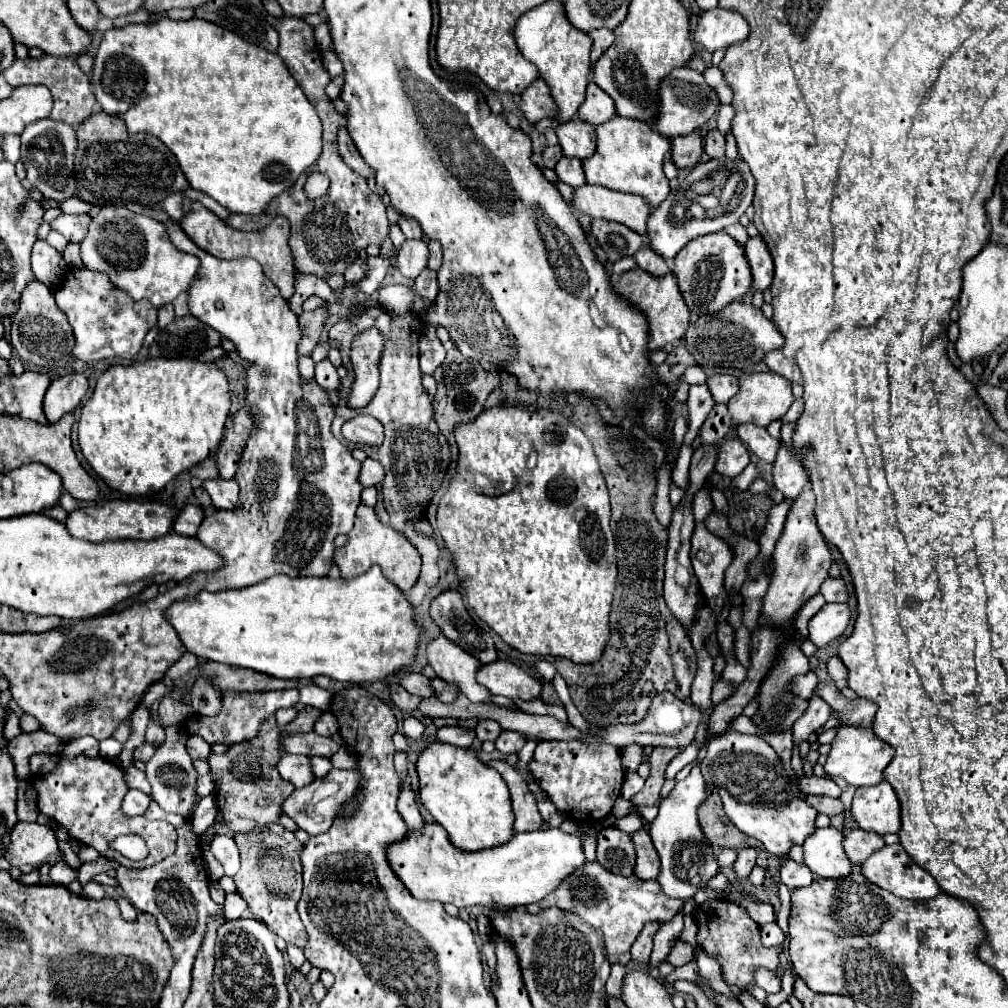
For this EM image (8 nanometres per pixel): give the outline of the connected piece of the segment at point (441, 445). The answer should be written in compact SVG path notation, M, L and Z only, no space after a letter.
M370 307L358 317L348 317L344 321L338 321L330 329L330 339L340 341L340 355L346 371L352 369L348 357L352 339L360 331L370 327L380 329L386 341L380 359L380 389L376 397L370 401L370 405L366 405L364 409L350 409L346 405L346 395L348 395L346 377L340 379L338 403L334 405L336 417L332 421L332 433L344 445L352 447L352 441L346 441L340 433L342 425L348 419L356 417L358 413L368 413L374 415L384 425L384 443L378 447L362 445L362 449L366 451L368 457L380 461L382 467L386 469L386 477L382 481L382 497L390 519L396 519L396 523L402 521L404 527L414 527L414 521L426 513L432 495L436 493L436 485L450 465L450 445L434 421L432 401L422 387L422 371L418 365L418 339L422 331L420 317L416 313L408 313L404 317L390 317L382 307Z

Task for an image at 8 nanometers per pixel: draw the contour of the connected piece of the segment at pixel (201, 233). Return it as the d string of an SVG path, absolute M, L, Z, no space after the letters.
M194 201L190 213L182 219L182 229L186 231L186 235L204 251L212 253L214 257L220 259L240 259L240 257L252 257L256 259L262 269L264 275L280 289L284 299L290 299L294 293L294 257L290 253L290 245L288 245L288 237L290 237L290 227L286 217L274 217L274 221L262 229L262 231L254 231L254 233L246 233L246 231L236 231L232 227L228 227L222 219L218 219L212 211L208 211L202 203Z

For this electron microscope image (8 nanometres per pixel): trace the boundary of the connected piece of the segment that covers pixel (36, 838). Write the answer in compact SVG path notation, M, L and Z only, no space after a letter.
M20 821L18 825L14 825L10 839L10 849L6 849L4 857L22 873L30 873L44 863L54 865L60 859L56 835L46 825Z

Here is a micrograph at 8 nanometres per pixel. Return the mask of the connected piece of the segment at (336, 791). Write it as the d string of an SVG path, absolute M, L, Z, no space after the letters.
M332 769L324 779L314 779L306 787L296 788L292 795L282 803L282 813L286 813L300 829L304 829L308 835L320 835L326 833L334 821L334 813L340 811L340 807L352 799L360 789L360 773L356 769Z

